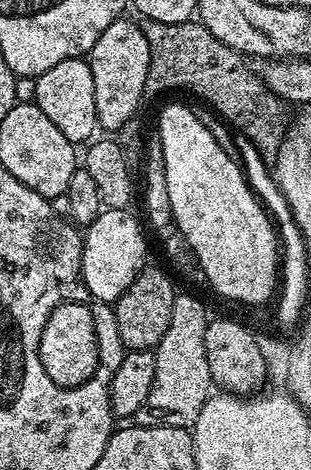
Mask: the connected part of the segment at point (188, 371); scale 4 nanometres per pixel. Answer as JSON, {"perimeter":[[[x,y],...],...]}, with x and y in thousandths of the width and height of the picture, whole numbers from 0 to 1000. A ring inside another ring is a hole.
{"perimeter":[[[563,626],[553,640],[553,683],[540,709],[492,740],[502,760],[502,802],[476,853],[450,862],[424,891],[447,909],[621,911],[643,870],[675,851],[682,809],[669,785],[669,749],[656,743],[656,700],[669,685],[662,653],[624,628]]]}

